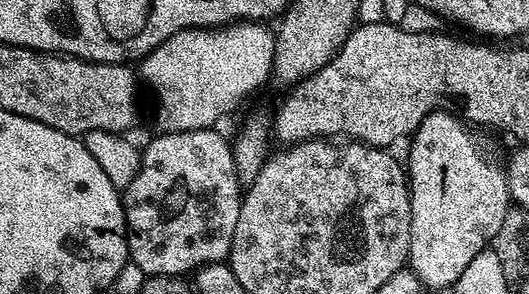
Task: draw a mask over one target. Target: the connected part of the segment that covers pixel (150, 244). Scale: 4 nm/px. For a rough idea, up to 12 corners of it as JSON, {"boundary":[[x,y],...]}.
{"boundary":[[216,129],[160,133],[122,191],[141,276],[227,260],[242,184]]}

